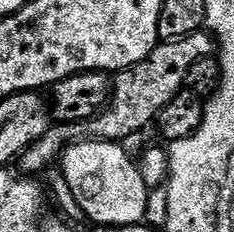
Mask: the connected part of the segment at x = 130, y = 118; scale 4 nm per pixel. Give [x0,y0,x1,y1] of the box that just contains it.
[20,32,216,175]

